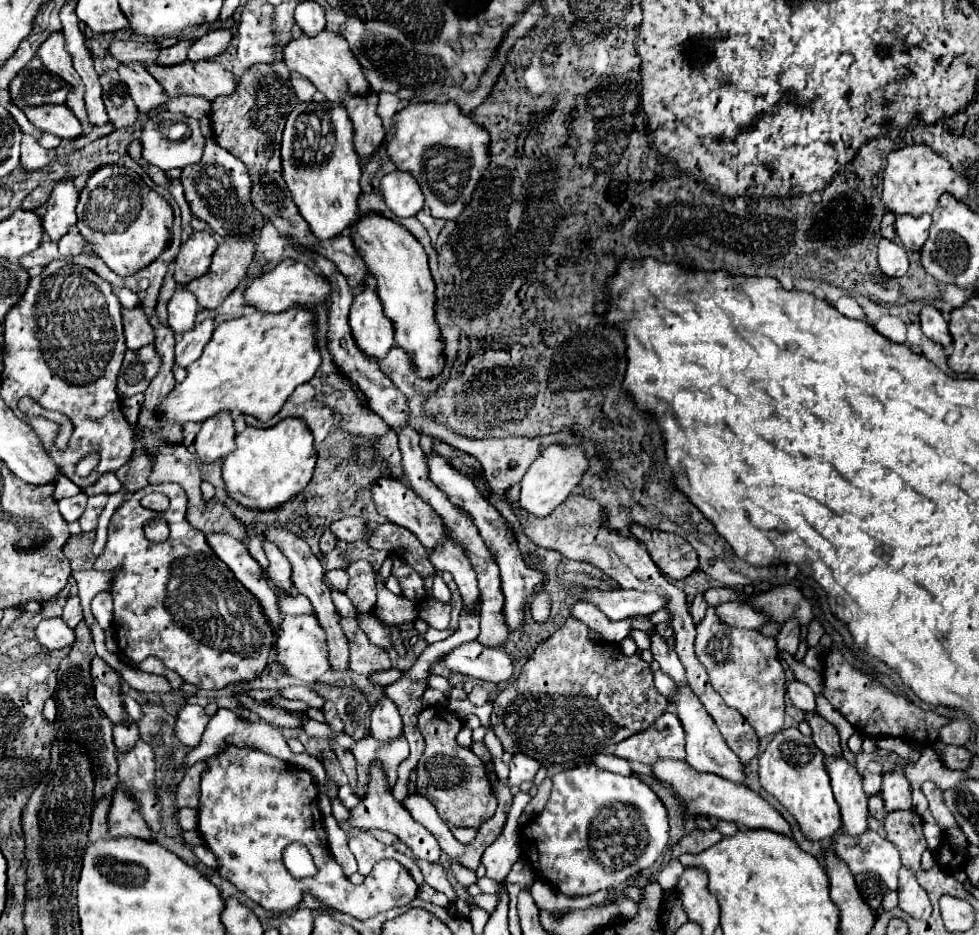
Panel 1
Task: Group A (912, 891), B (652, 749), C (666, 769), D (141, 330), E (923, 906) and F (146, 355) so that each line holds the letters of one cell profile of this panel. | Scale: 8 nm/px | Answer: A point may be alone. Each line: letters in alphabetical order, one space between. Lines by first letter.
A E
B
C
D
F

